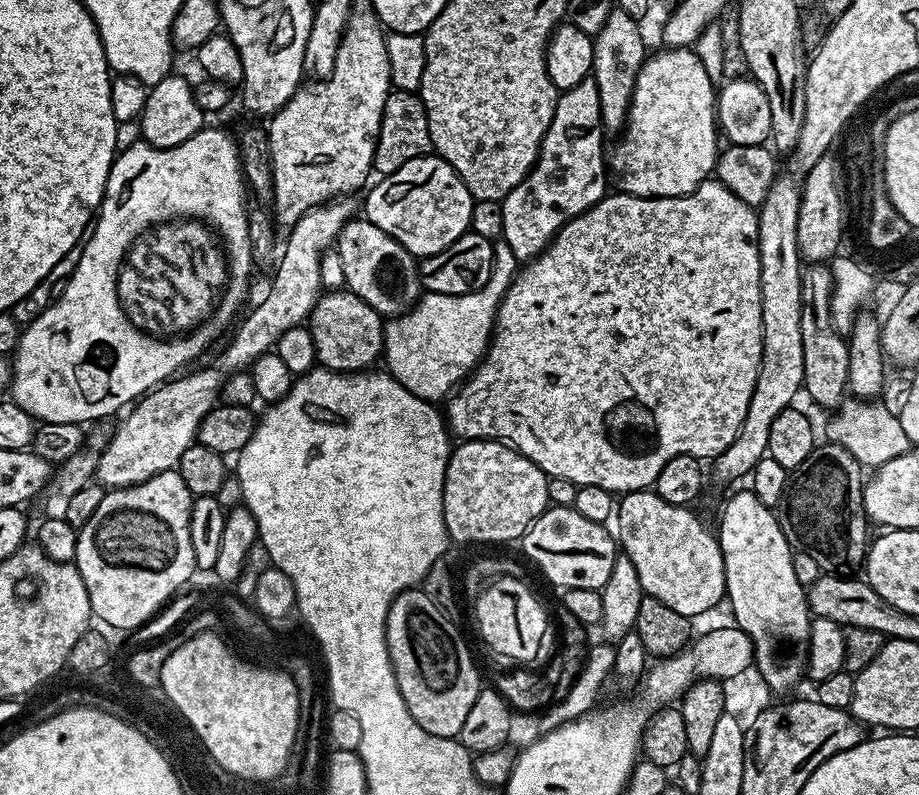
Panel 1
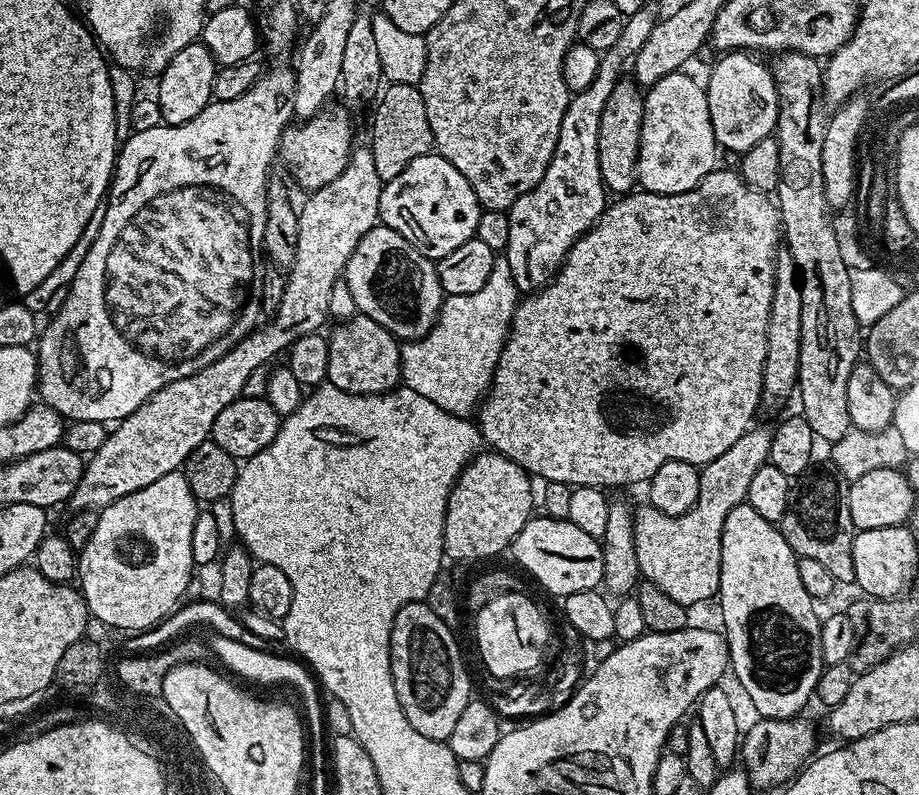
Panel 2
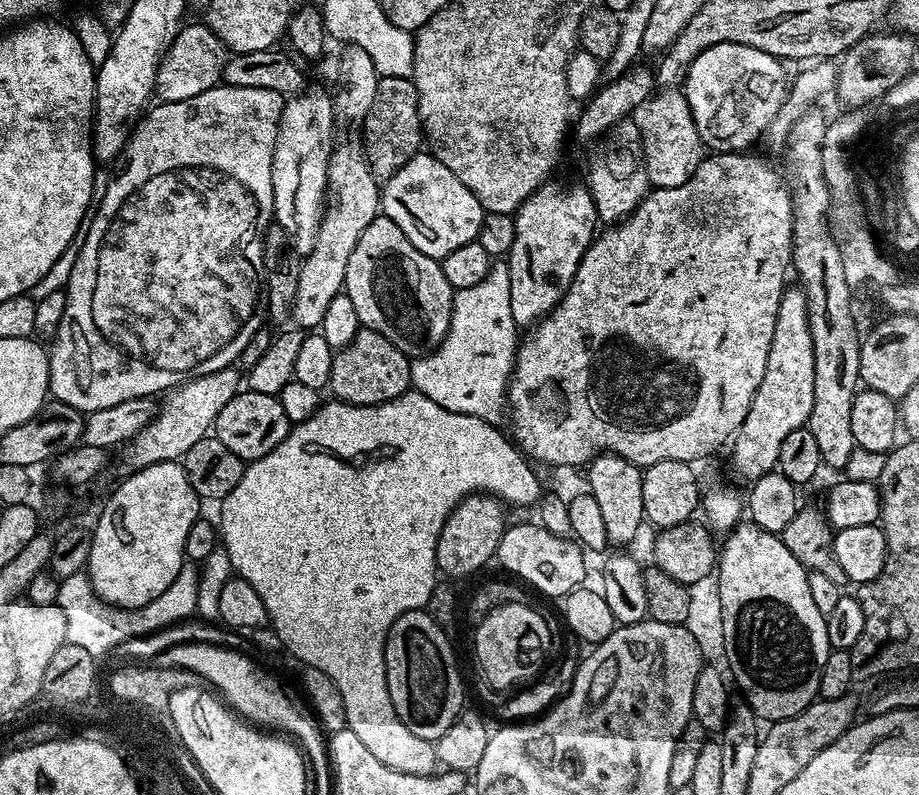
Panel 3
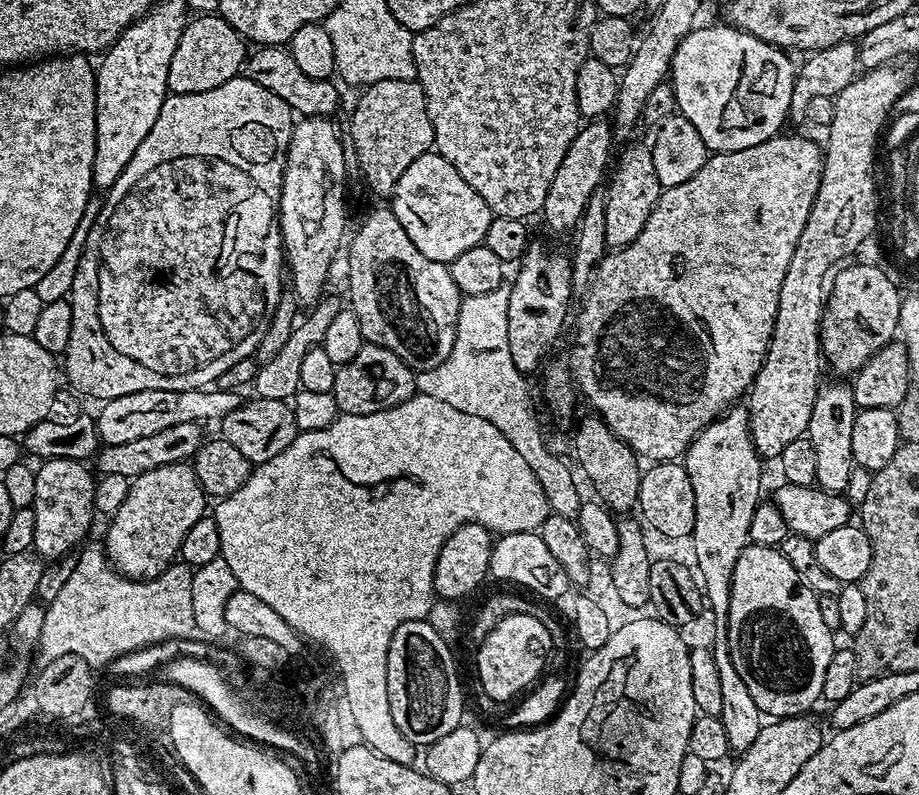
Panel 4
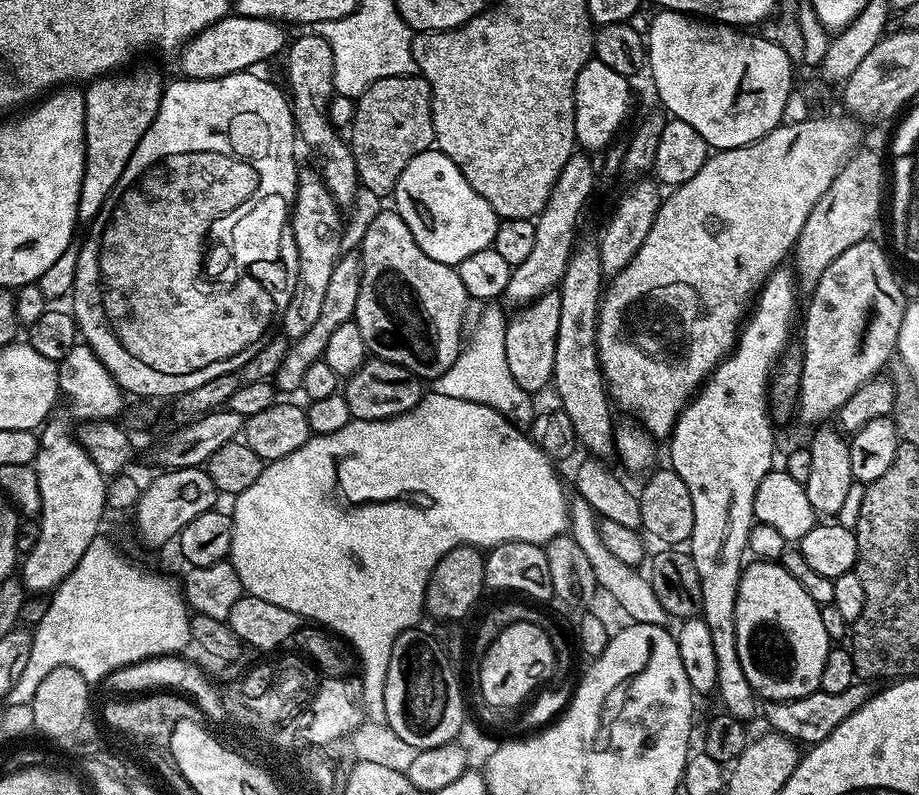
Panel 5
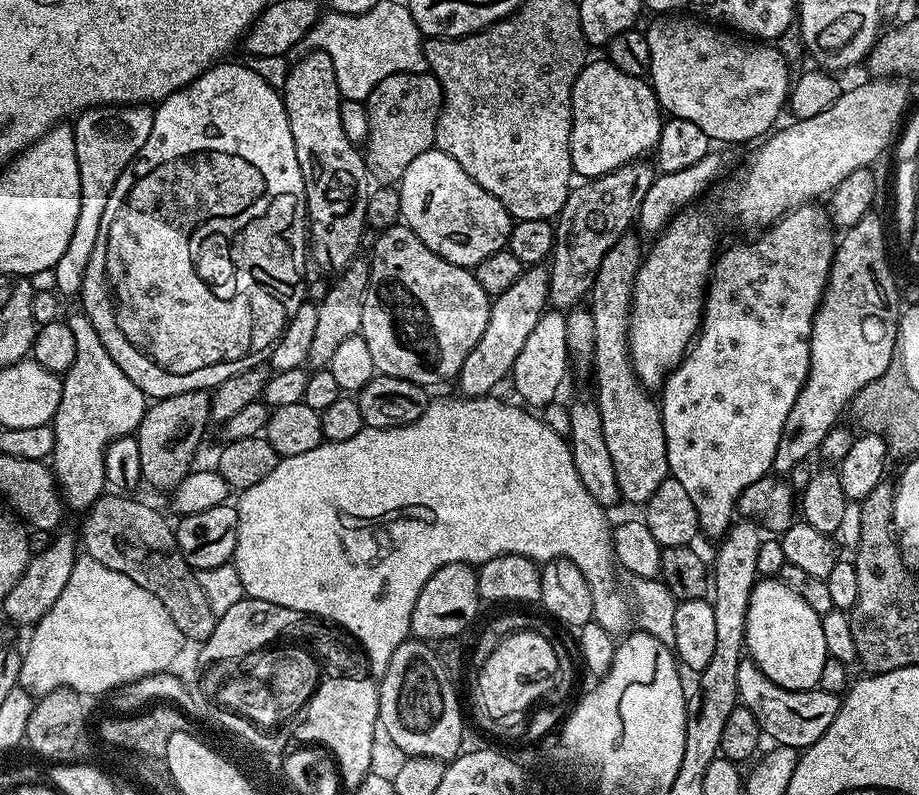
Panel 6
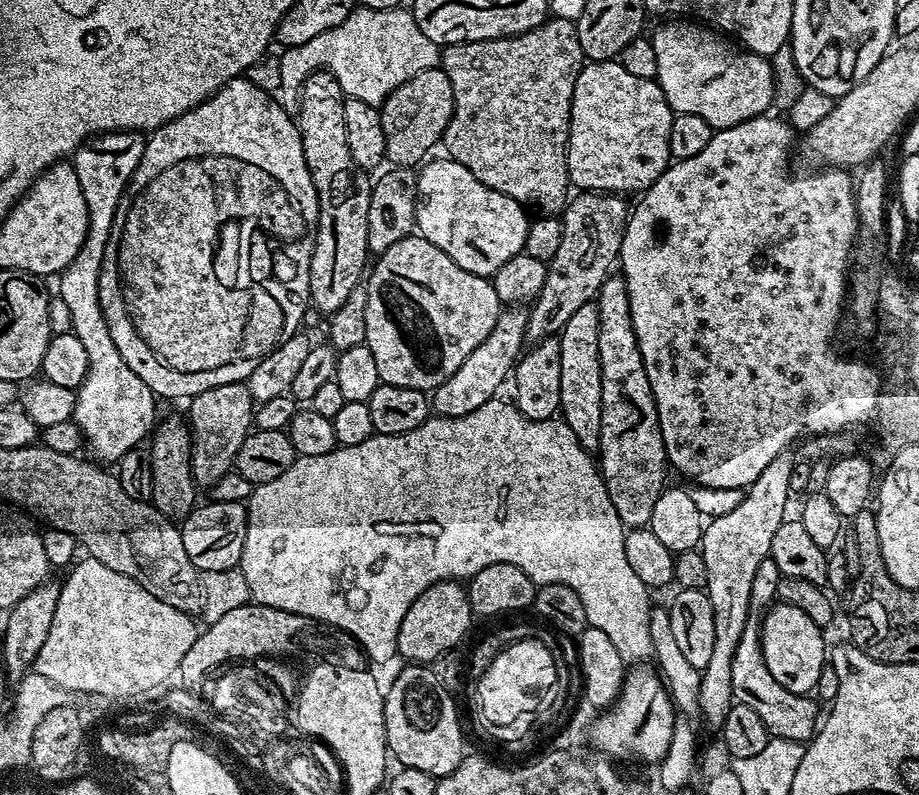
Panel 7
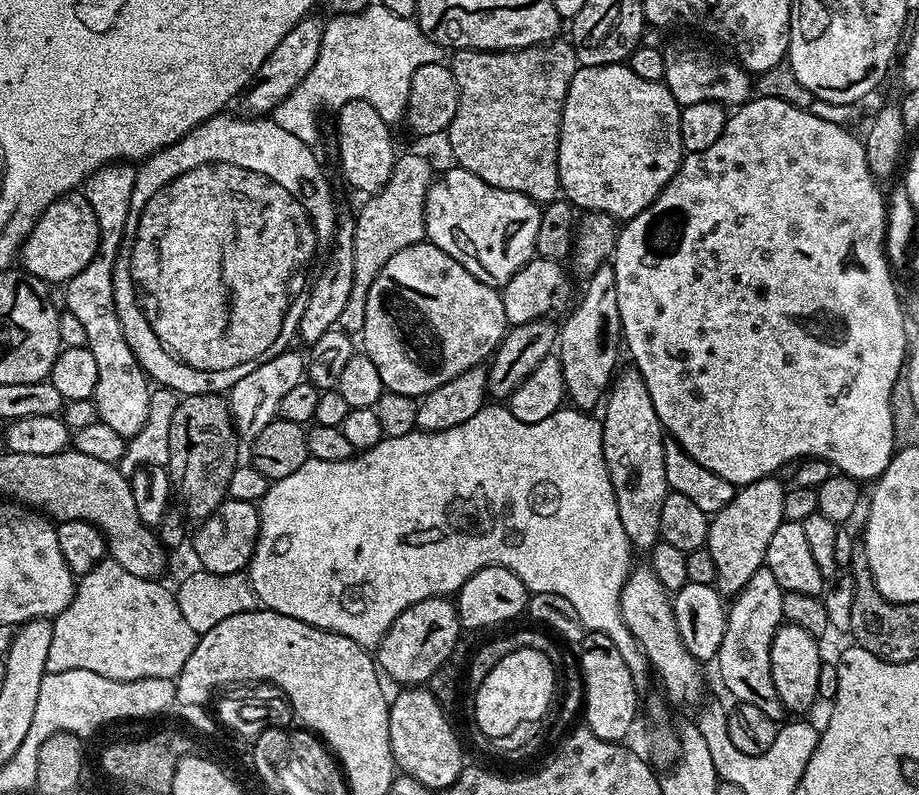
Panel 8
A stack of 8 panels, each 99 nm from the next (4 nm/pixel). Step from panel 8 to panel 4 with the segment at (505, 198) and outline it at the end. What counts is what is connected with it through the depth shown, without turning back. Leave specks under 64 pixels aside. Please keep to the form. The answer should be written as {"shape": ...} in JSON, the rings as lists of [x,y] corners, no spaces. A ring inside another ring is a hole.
{"shape":[[[435,151],[410,162],[406,174],[398,178],[398,186],[390,197],[390,207],[398,222],[402,222],[402,230],[410,234],[410,242],[414,242],[426,258],[447,265],[471,247],[483,244],[494,215],[474,186],[470,186],[470,182],[466,182],[466,178]]]}

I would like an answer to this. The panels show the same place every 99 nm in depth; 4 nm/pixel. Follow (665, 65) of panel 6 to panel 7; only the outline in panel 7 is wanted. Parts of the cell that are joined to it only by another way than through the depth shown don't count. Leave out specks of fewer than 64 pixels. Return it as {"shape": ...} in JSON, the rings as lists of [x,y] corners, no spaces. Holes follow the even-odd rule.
{"shape":[[[672,18],[667,22],[660,22],[660,25],[650,32],[650,39],[657,59],[655,81],[660,85],[662,94],[666,94],[666,102],[673,113],[698,114],[698,118],[706,118],[713,130],[719,130],[738,126],[738,122],[765,115],[771,109],[768,107],[771,106],[772,95],[776,92],[776,80],[772,77],[773,61],[769,57],[749,52],[737,46],[717,29],[688,18]]]}

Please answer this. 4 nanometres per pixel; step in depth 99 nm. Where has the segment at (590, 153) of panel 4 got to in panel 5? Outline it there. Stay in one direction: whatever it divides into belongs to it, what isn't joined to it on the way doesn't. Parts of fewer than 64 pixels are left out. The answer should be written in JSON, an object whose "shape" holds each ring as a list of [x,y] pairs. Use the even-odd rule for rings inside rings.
{"shape":[[[574,154],[568,161],[566,162],[566,166],[562,166],[562,174],[558,176],[558,182],[554,184],[554,190],[550,194],[550,198],[546,202],[546,206],[543,210],[541,210],[540,215],[535,217],[534,223],[536,226],[536,230],[534,232],[534,247],[531,252],[526,258],[526,262],[522,262],[521,264],[515,265],[513,267],[512,273],[510,274],[510,282],[506,282],[506,290],[504,291],[503,299],[505,301],[509,300],[510,303],[516,304],[515,306],[527,306],[532,304],[537,300],[539,296],[544,296],[548,292],[551,292],[553,290],[559,289],[560,286],[560,279],[566,274],[566,266],[570,262],[570,258],[572,257],[572,249],[574,245],[577,243],[578,237],[576,237],[576,223],[580,220],[580,215],[584,212],[584,207],[588,204],[588,199],[592,196],[592,191],[596,188],[596,172],[598,176],[598,168],[596,165],[596,168],[594,165],[592,165],[593,157],[588,154]]]}

